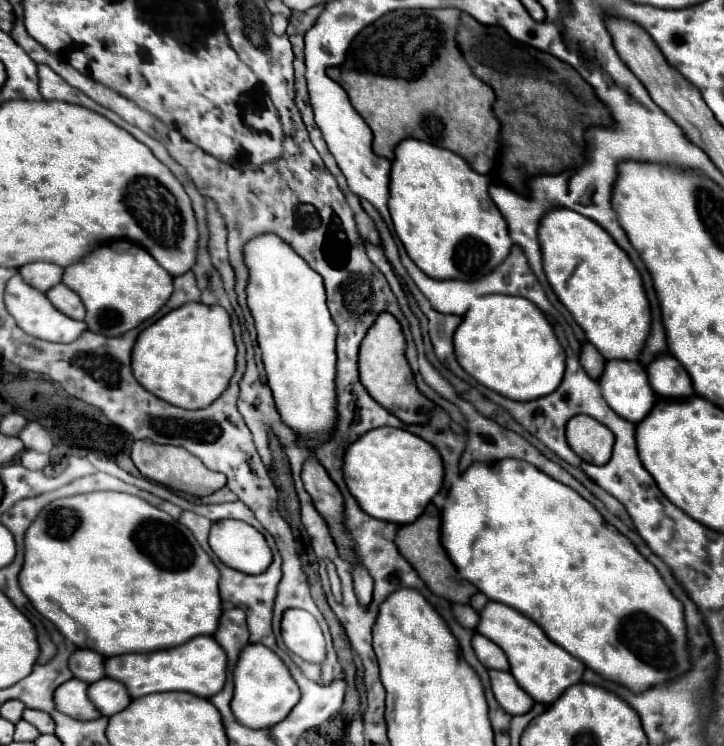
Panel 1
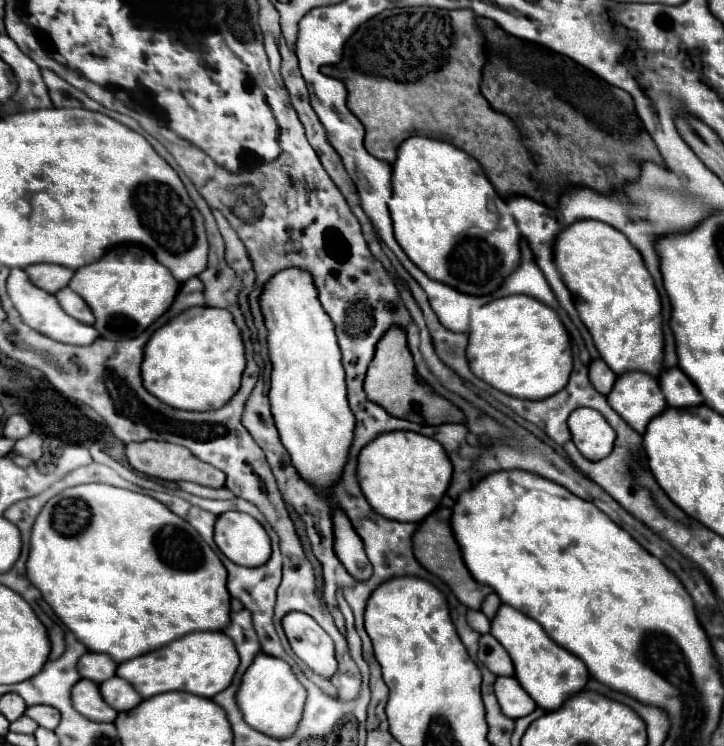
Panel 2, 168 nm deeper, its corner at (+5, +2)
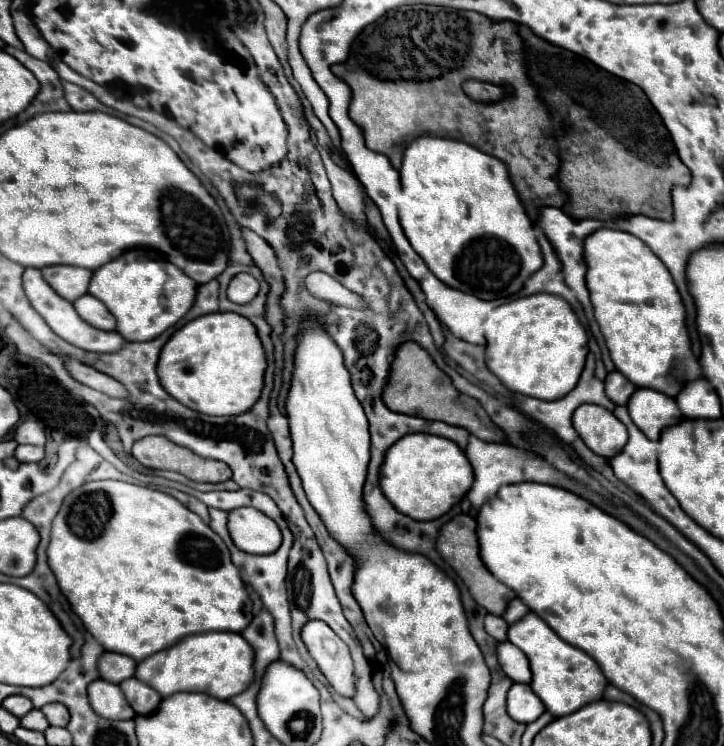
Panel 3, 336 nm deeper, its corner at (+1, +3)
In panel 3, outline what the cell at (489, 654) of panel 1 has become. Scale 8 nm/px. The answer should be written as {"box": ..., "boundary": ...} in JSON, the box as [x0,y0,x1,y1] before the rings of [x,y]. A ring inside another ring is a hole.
{"box":[497,642,531,684],"boundary":[[[501,642],[499,648],[497,648],[497,658],[499,658],[501,670],[513,682],[521,682],[521,684],[531,682],[529,660],[525,658],[525,654],[521,654],[521,650],[517,650],[517,646],[513,646],[511,642]]]}

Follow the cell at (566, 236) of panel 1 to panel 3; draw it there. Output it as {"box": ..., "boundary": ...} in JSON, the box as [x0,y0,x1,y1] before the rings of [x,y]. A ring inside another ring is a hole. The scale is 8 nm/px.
{"box":[585,228,691,398],"boundary":[[[601,228],[585,240],[585,262],[587,262],[587,288],[591,292],[595,318],[605,336],[615,368],[635,386],[651,388],[675,398],[681,392],[683,382],[681,380],[669,382],[667,374],[671,366],[679,364],[679,360],[685,358],[685,350],[691,350],[691,340],[685,326],[685,308],[671,272],[653,254],[653,250],[637,236],[611,228]]]}

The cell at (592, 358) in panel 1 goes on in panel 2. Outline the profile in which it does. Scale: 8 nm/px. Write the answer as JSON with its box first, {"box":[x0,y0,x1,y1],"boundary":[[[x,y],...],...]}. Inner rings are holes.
{"box":[589,359,615,395],"boundary":[[[593,359],[589,363],[589,379],[591,379],[591,383],[593,383],[593,387],[597,391],[607,395],[611,391],[611,387],[613,387],[615,373],[605,365],[603,359]]]}

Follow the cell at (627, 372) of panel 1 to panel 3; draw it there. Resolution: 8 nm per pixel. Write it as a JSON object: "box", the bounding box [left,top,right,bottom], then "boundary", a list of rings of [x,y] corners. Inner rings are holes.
{"box":[627,388,683,440],"boundary":[[[639,388],[629,400],[627,408],[637,428],[641,428],[641,432],[651,440],[659,440],[665,428],[683,420],[683,414],[673,398],[649,388]]]}

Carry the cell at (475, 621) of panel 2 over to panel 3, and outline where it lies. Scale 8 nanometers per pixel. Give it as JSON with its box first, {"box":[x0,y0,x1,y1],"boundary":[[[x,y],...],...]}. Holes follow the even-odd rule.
{"box":[485,614,509,642],"boundary":[[[487,614],[485,616],[485,630],[493,638],[497,638],[499,642],[505,642],[507,640],[507,628],[509,628],[509,624],[501,616],[493,616],[493,614]]]}

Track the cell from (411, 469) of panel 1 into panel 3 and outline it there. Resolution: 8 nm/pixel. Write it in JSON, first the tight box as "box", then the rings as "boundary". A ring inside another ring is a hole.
{"box":[381,434,473,520],"boundary":[[[411,434],[393,444],[381,466],[381,490],[413,520],[437,520],[447,514],[473,486],[473,466],[465,452],[453,442],[433,434]]]}

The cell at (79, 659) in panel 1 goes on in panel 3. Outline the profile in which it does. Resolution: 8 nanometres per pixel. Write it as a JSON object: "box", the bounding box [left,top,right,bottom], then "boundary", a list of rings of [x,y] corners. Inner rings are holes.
{"box":[99,652,137,684],"boundary":[[[105,652],[99,662],[101,678],[113,684],[121,684],[127,678],[133,678],[135,668],[137,668],[137,660],[125,654],[115,654],[115,652]]]}

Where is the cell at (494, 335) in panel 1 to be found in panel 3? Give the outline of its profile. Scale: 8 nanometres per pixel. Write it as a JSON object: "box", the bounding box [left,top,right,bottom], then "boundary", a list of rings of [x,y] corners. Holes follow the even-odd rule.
{"box":[483,294,589,400],"boundary":[[[533,294],[525,298],[517,298],[509,304],[495,308],[483,322],[485,338],[487,338],[487,362],[489,370],[513,392],[521,392],[525,396],[533,396],[539,400],[553,400],[553,396],[563,398],[571,392],[585,366],[585,358],[589,354],[587,346],[587,330],[581,326],[575,310],[561,296],[553,294]]]}

